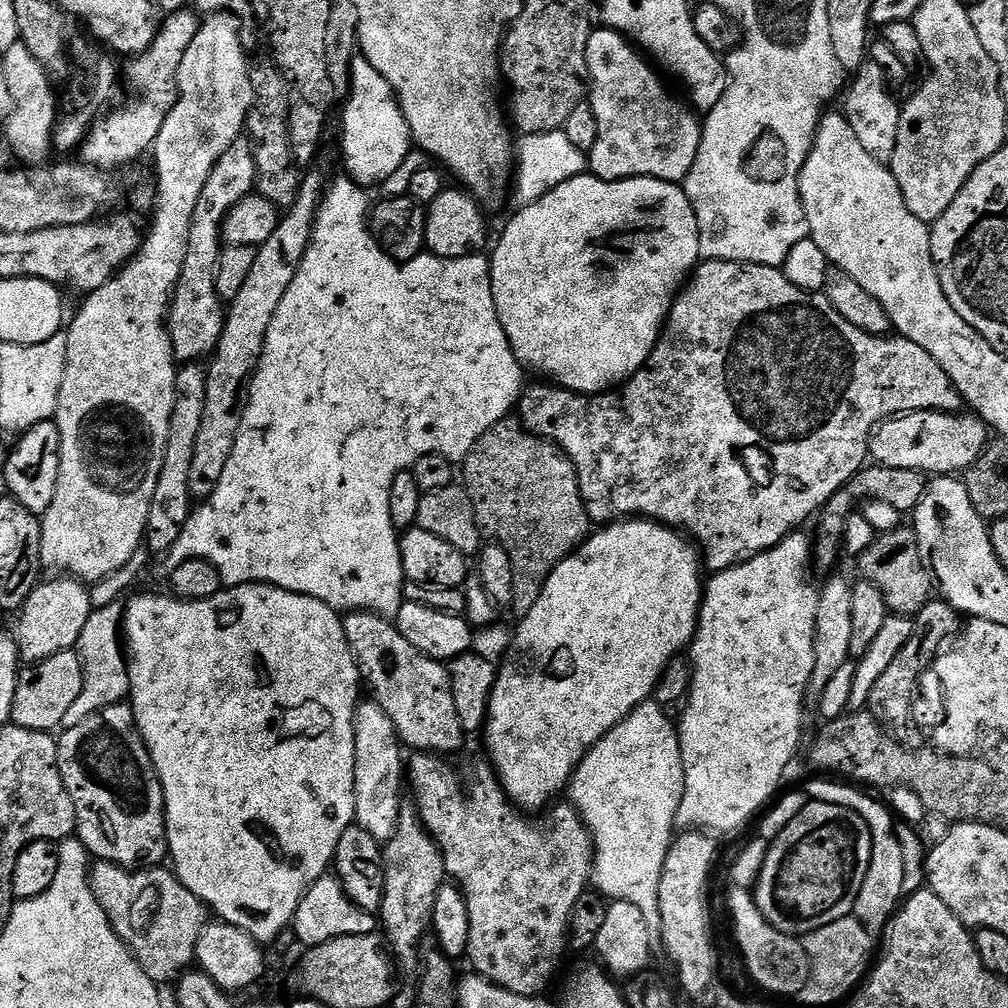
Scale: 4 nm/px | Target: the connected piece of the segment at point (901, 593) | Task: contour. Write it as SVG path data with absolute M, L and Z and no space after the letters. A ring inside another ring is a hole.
M901 526L879 533L874 543L860 555L858 564L859 575L882 590L889 613L912 618L933 599L934 581L920 553L915 527Z

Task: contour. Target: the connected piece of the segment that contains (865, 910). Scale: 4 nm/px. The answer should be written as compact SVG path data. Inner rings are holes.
M828 778L825 784L820 780L812 780L808 785L803 785L802 791L808 795L809 801L830 802L834 806L847 806L847 808L857 809L860 817L870 826L870 830L872 831L872 847L878 853L878 863L866 878L864 889L860 891L860 897L856 899L854 915L864 924L869 932L873 934L883 933L882 920L888 920L886 918L886 912L891 912L893 915L896 914L902 900L902 895L905 893L907 883L907 867L901 864L899 842L895 840L895 835L892 832L892 822L888 820L888 816L893 811L892 808L887 803L879 804L874 797L867 796L864 793L867 791L863 787L853 786L851 783L841 782L836 778ZM880 874L888 876L888 890L890 890L890 874L892 874L892 884L894 884L894 892L888 896L886 906L874 904L874 902L878 902L878 896L880 896L880 894L874 894L874 892L878 892L878 886L880 886L878 882L874 882L874 878L878 878Z

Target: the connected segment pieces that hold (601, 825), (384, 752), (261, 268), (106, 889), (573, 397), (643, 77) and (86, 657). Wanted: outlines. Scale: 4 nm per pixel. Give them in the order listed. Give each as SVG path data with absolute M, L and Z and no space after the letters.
M655 702L638 705L584 755L566 792L572 795L570 803L592 836L594 859L590 880L595 891L609 901L621 900L630 902L630 906L638 906L649 930L654 934L659 933L658 882L662 878L662 866L678 828L676 815L678 806L682 806L684 793L680 734L673 717L667 716Z
M364 702L357 707L354 750L355 823L367 830L375 840L387 842L398 826L402 807L400 783L403 785L406 780L406 760L400 757L402 745L400 737L396 735L394 722L386 718L386 710L382 710L382 706L375 702Z
M312 172L303 177L294 202L283 213L278 230L266 238L266 242L256 249L254 266L246 278L238 298L227 305L222 334L206 364L206 410L202 413L202 426L198 430L198 442L194 442L194 459L190 466L190 494L193 501L203 502L214 494L218 481L226 471L226 461L238 442L238 430L242 426L242 414L248 398L248 386L256 373L262 350L266 346L266 334L282 297L290 290L294 274L312 240L312 228L316 215L320 213L320 202L326 191L326 179L320 172Z
M96 862L91 865L90 879L92 881L92 889L96 895L96 900L102 906L102 910L106 910L106 918L110 918L110 926L118 934L118 938L122 938L124 943L131 948L136 956L136 961L142 966L142 970L146 970L146 974L157 986L164 986L164 983L175 982L193 967L196 958L196 947L198 946L198 938L202 934L202 930L210 922L210 909L207 904L201 902L194 894L190 894L190 890L186 890L186 886L182 886L182 882L176 876L175 871L169 870L164 866L157 866L147 870L129 870L127 868L119 868L116 864L105 864Z
M705 260L696 265L690 279L685 283L682 291L677 295L676 300L672 304L672 309L668 311L668 320L664 324L663 332L660 334L660 341L654 346L654 350L650 354L648 361L632 375L631 380L624 381L615 390L609 390L599 394L571 392L568 388L561 388L552 382L540 383L544 384L529 383L524 391L520 393L518 419L529 432L533 432L535 436L542 436L546 440L551 440L553 444L557 444L570 458L570 462L576 468L576 477L580 483L580 493L588 511L589 521L596 523L597 520L597 525L607 526L625 518L643 518L654 520L658 524L666 524L669 528L683 530L694 541L702 557L703 567L707 571L709 568L709 573L712 574L725 572L727 568L738 566L742 562L746 562L750 558L754 558L774 546L778 546L778 542L782 542L790 533L797 531L801 527L800 523L803 520L810 519L812 515L813 519L823 509L824 505L828 503L828 499L834 493L839 492L841 488L845 487L848 481L854 479L856 473L865 467L866 461L870 456L870 441L877 427L883 424L885 420L890 420L894 416L903 416L909 412L933 411L956 414L965 407L964 399L960 397L960 391L950 382L946 370L942 370L942 366L938 366L938 362L934 362L934 358L930 358L930 354L926 354L926 350L922 350L922 346L918 346L918 342L910 342L899 334L889 334L887 336L871 336L870 334L866 334L862 330L858 330L858 326L850 326L850 322L846 322L846 318L842 318L842 314L838 314L838 310L834 310L834 306L830 306L830 302L823 294L808 292L804 288L799 288L791 284L784 277L784 273L780 268L771 268L770 266L762 266L761 264L739 264L738 262L730 262L729 260Z
M600 26L590 34L586 42L586 66L590 107L598 122L598 142L594 142L594 150L587 153L591 175L600 180L629 180L635 176L649 176L671 184L683 182L694 166L694 158L698 158L701 117L683 99L675 100L668 93L667 86L660 81L661 73L625 37L612 28Z
M120 604L93 608L90 618L86 618L86 626L82 629L82 634L74 649L80 656L84 667L82 694L78 694L78 702L74 702L74 706L70 706L66 718L62 718L61 729L78 726L78 722L86 722L86 718L90 718L90 714L129 699L130 678L128 677L126 648L122 643L123 619L124 608Z

